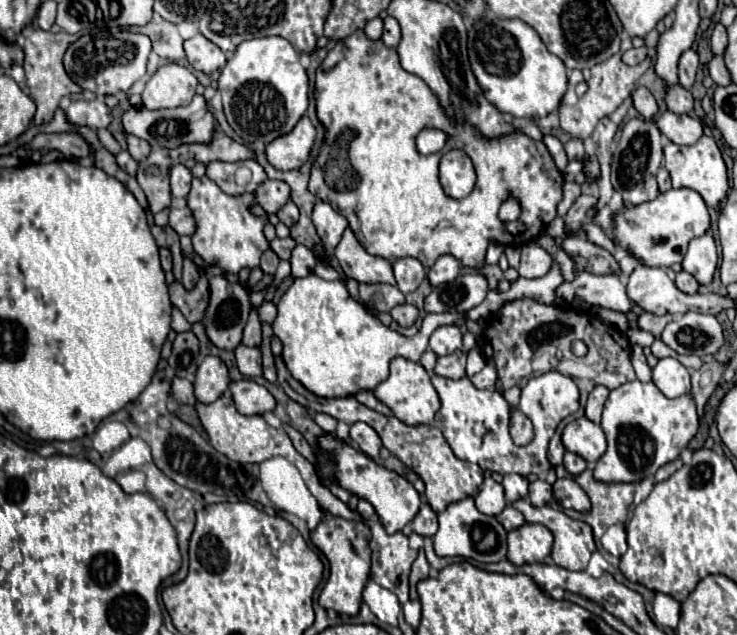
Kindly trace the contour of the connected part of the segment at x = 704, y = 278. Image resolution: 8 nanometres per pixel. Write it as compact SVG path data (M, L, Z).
M710 233L690 241L682 267L686 273L694 275L700 285L712 283L714 273L718 269L718 249L716 249L714 237Z

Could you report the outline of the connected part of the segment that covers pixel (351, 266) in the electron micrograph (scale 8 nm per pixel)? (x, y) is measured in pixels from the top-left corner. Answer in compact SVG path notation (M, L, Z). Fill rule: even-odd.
M346 229L342 235L342 241L338 243L334 251L342 271L346 277L356 279L358 283L388 283L396 285L392 265L382 259L366 253L366 249L360 245L352 229Z

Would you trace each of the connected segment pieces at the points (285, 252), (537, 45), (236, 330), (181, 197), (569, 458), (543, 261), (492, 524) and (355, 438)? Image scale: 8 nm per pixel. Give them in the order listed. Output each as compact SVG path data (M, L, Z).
M286 237L286 239L274 239L272 243L270 243L270 247L272 247L272 251L280 257L280 259L290 259L290 255L292 255L292 249L296 247L296 241L292 239L292 237Z
M488 13L478 23L466 21L468 27L468 57L474 75L486 99L502 113L524 119L540 119L560 109L568 89L566 65L552 55L538 33L520 19L504 21Z
M224 277L210 279L210 307L206 311L206 331L220 349L230 349L242 341L242 329L252 311L250 287L230 283Z
M176 165L170 171L170 183L172 183L172 197L176 201L186 201L188 193L190 193L192 173L184 165Z
M568 451L568 453L564 455L564 467L566 467L566 471L568 471L570 475L580 475L580 473L586 469L586 461L584 461L580 455Z
M526 243L522 247L522 259L520 259L518 273L520 277L526 277L526 279L544 277L550 271L552 263L554 263L554 257L548 255L540 245Z
M472 497L448 505L446 511L438 513L438 521L440 521L438 533L432 537L436 555L440 555L440 557L464 557L464 559L472 559L476 563L506 561L506 551L508 551L506 529L496 521L496 517L482 515L474 507Z
M354 423L352 427L350 427L350 441L362 451L362 453L366 453L366 455L370 455L372 459L376 459L378 457L378 451L380 451L380 437L378 437L378 433L372 429L372 427L368 427L366 423Z

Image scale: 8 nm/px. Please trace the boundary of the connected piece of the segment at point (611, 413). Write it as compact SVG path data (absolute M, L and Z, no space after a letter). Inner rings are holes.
M630 381L610 391L600 427L608 437L608 451L596 461L594 479L604 483L632 483L654 475L664 463L680 455L698 431L698 415L688 393L668 399L654 383Z

